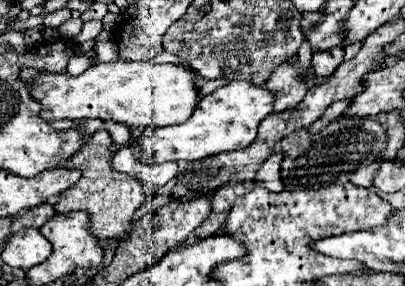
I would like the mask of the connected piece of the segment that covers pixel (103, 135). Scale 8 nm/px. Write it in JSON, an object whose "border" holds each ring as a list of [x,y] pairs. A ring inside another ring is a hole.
{"border":[[[98,130],[86,140],[84,148],[80,148],[64,164],[64,168],[68,168],[68,170],[72,170],[72,168],[80,170],[82,178],[78,180],[78,184],[74,184],[70,190],[66,190],[60,196],[60,200],[54,204],[54,210],[62,212],[62,214],[84,210],[90,216],[90,232],[98,240],[124,236],[132,228],[132,214],[136,212],[136,208],[140,208],[140,204],[148,196],[138,180],[134,180],[122,172],[114,172],[110,168],[110,160],[112,160],[112,154],[108,150],[110,144],[112,144],[112,138],[106,130]]]}

